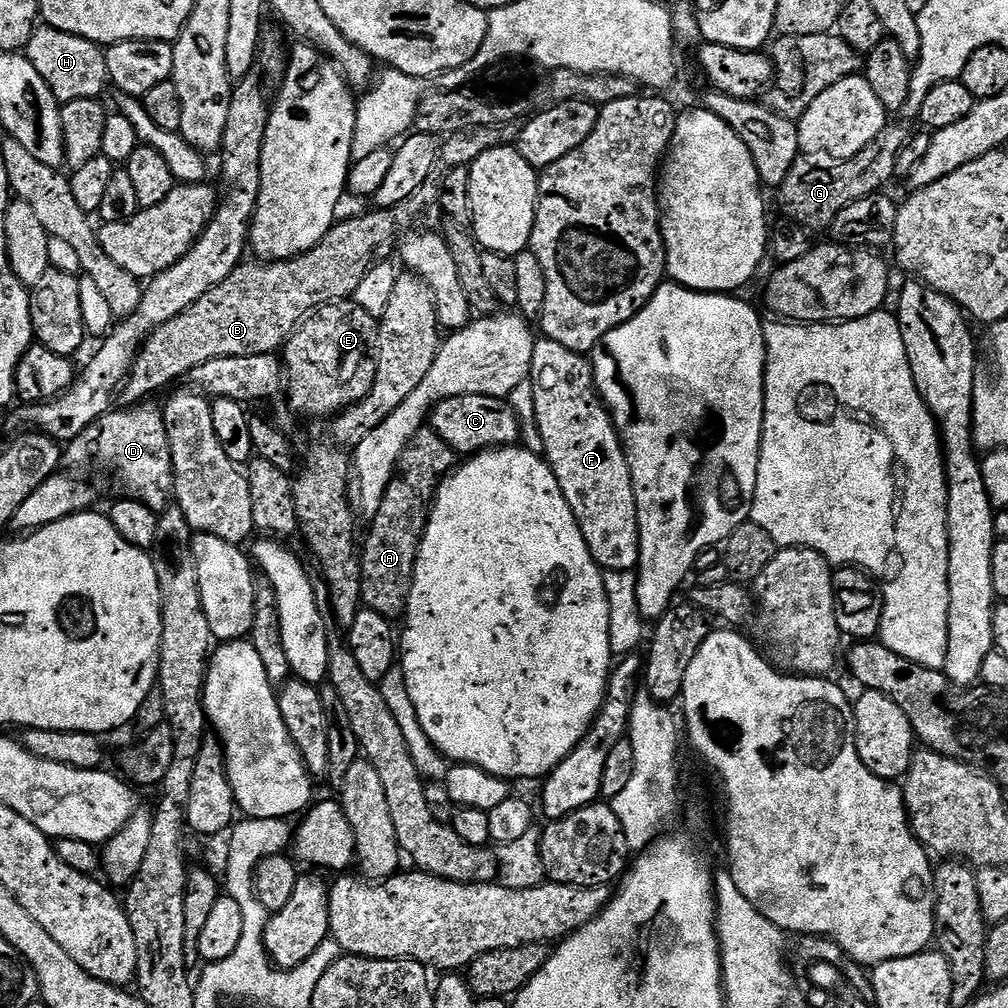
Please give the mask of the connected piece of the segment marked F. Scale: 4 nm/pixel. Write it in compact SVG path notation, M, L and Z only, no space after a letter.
M537 339L530 373L534 422L540 427L543 455L580 523L596 563L607 571L632 572L641 561L632 475L621 433L612 425L596 393L588 359L553 340Z

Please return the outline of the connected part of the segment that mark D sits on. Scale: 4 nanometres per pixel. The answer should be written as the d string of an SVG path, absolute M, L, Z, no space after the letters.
M148 406L120 410L124 412L109 410L99 416L89 428L82 430L82 434L67 441L62 464L65 469L76 470L72 468L84 468L89 460L120 483L125 497L140 500L159 514L169 507L174 496L171 444L163 411L144 407Z

